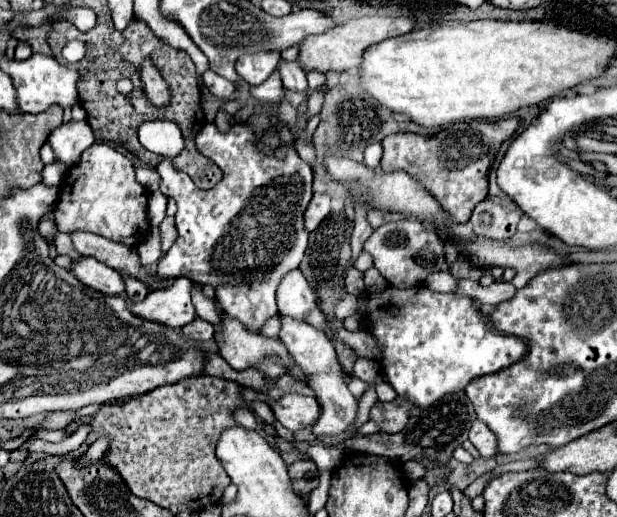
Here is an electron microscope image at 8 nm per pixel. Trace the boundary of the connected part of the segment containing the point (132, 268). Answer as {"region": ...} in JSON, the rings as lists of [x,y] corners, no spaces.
{"region":[[[76,231],[70,237],[72,237],[76,251],[82,253],[84,257],[94,257],[94,259],[102,261],[104,265],[150,285],[150,289],[166,289],[168,287],[166,281],[148,273],[146,267],[140,265],[140,255],[138,255],[136,247],[132,249],[124,243],[116,243],[116,241],[104,239],[100,235],[82,233],[82,231]]]}

